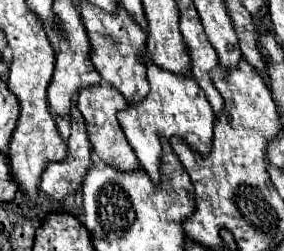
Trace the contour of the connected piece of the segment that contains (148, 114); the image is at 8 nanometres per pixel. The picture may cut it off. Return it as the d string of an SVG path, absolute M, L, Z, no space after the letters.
M149 59L147 63L147 79L151 85L149 95L137 103L127 107L117 115L123 133L133 147L141 167L149 175L149 179L159 185L161 183L161 137L171 139L179 137L185 141L195 153L201 157L211 153L211 141L213 141L213 127L215 127L215 115L211 111L209 101L205 99L205 93L197 87L197 81L187 75L169 75L169 71L161 71L157 65L153 65Z

